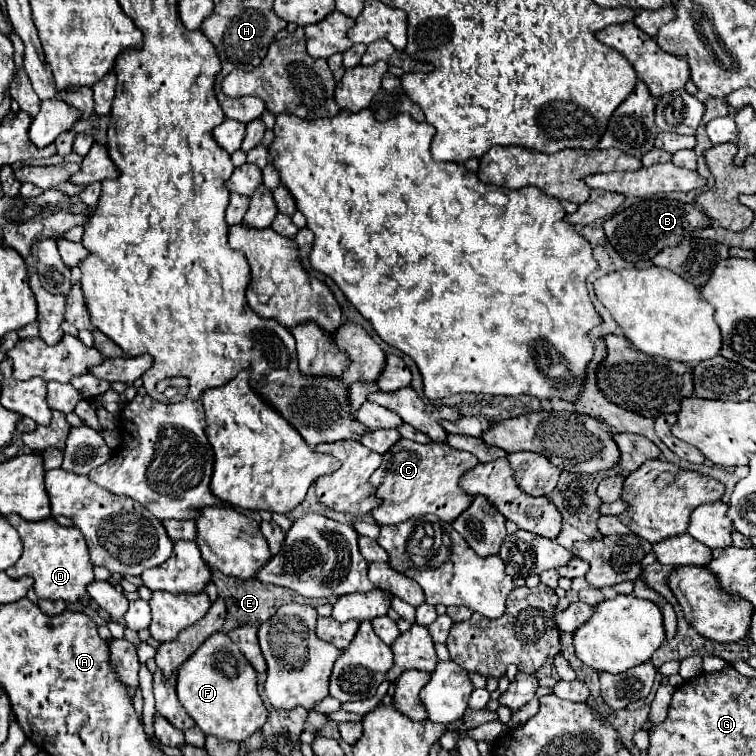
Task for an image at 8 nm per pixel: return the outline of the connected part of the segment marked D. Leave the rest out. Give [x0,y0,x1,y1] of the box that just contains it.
[6,515,94,603]

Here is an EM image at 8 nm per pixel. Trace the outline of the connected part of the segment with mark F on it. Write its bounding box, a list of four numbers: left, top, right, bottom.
[178,633,266,743]

